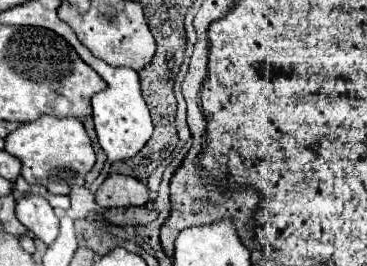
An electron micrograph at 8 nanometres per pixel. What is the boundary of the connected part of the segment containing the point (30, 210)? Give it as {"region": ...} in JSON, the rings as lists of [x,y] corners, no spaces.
{"region":[[[22,196],[16,200],[16,218],[42,242],[52,244],[58,236],[58,216],[42,196]]]}

